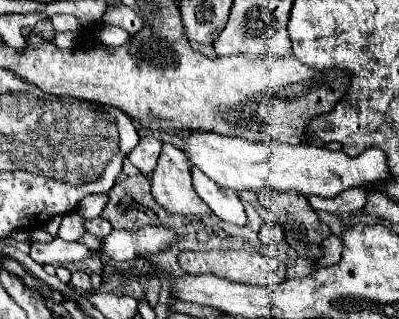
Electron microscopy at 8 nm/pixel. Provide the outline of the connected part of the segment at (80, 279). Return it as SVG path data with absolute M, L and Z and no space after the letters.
M82 271L72 273L71 283L76 289L89 291L92 288L91 277Z

